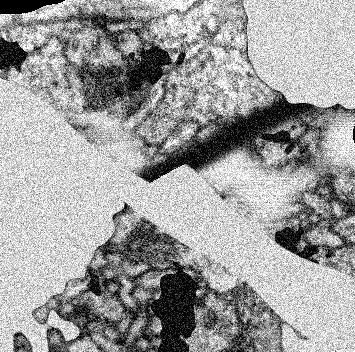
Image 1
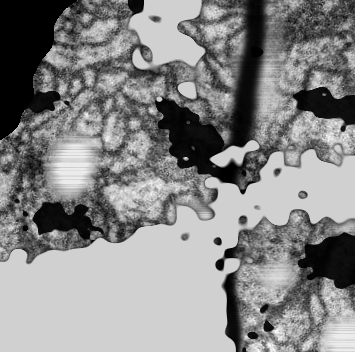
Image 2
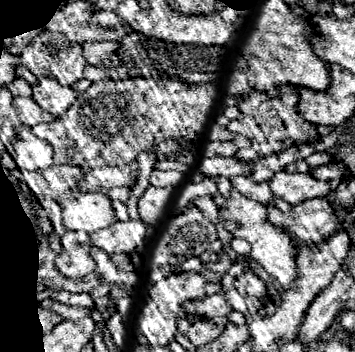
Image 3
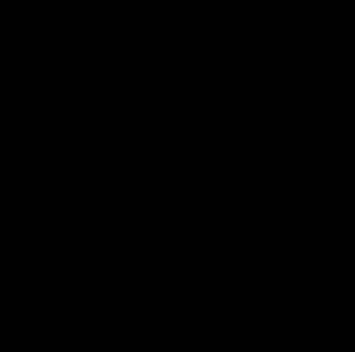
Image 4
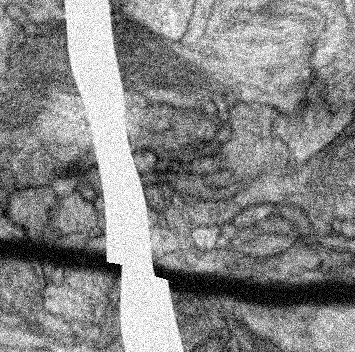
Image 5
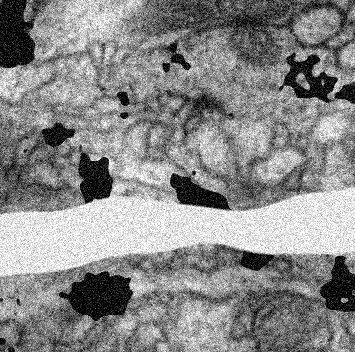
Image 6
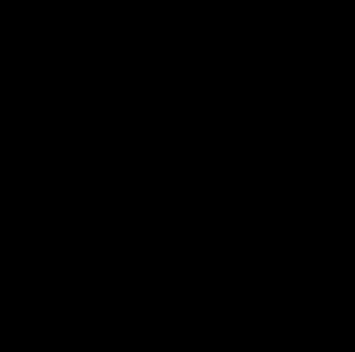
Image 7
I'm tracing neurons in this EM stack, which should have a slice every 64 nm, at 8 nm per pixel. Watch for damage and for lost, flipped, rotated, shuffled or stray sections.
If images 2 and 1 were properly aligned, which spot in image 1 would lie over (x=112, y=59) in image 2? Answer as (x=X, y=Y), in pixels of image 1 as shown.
(x=97, y=346)

